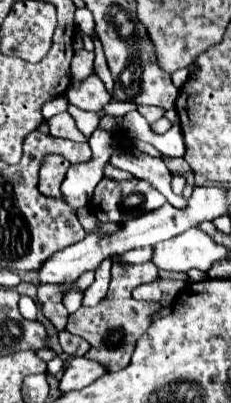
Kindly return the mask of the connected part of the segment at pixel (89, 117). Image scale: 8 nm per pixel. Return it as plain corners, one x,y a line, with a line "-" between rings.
69,104
69,110
67,110
67,112
73,116
77,128
79,128
87,138
89,138
89,136
93,134
93,130
99,126
101,116
99,116
97,112
87,112
87,110
81,110
81,108
73,106
73,104

